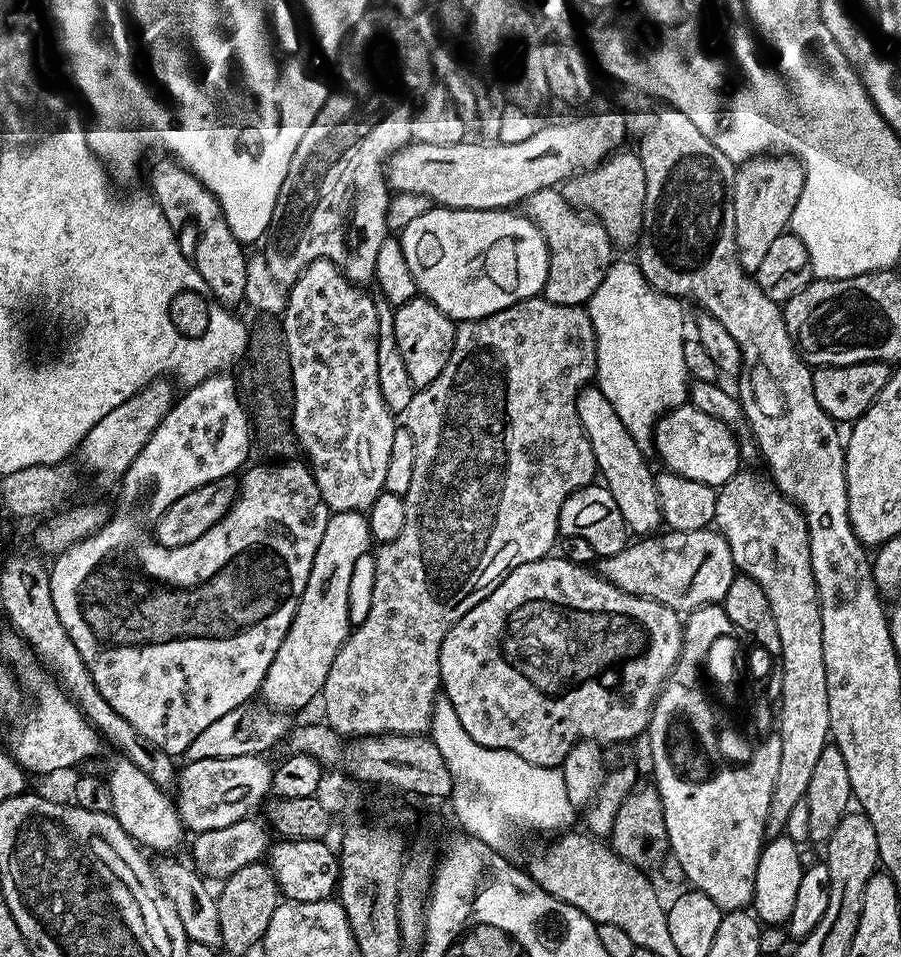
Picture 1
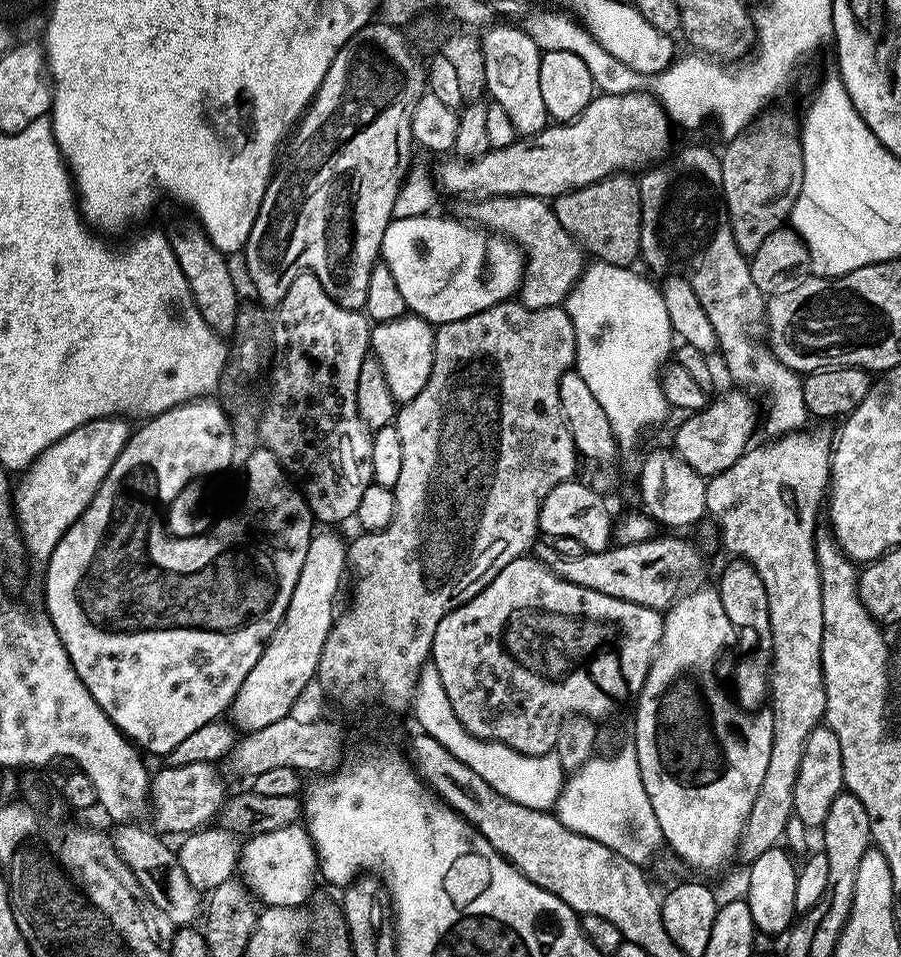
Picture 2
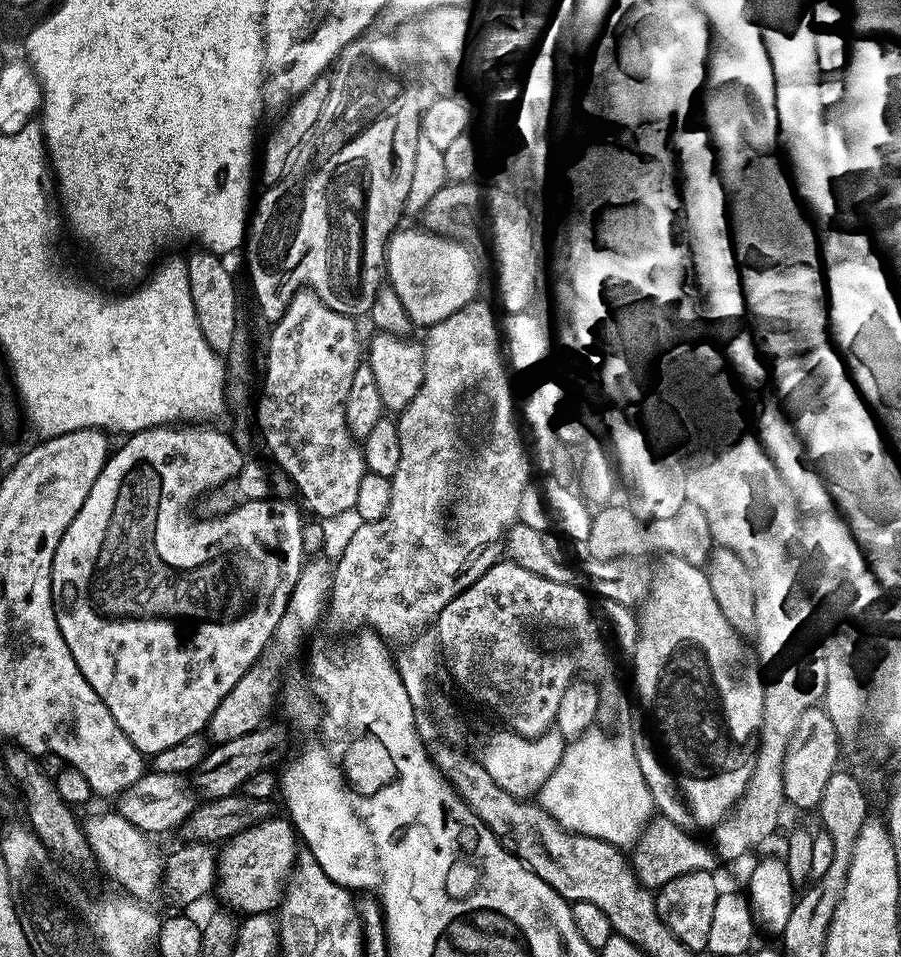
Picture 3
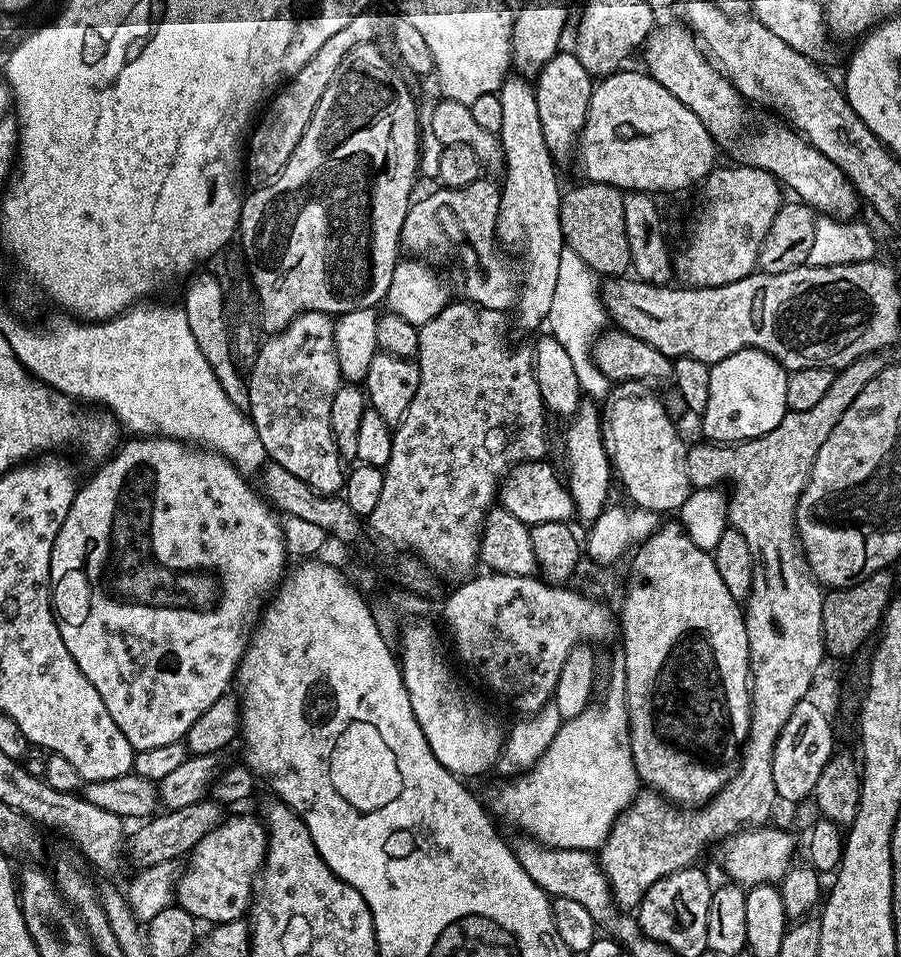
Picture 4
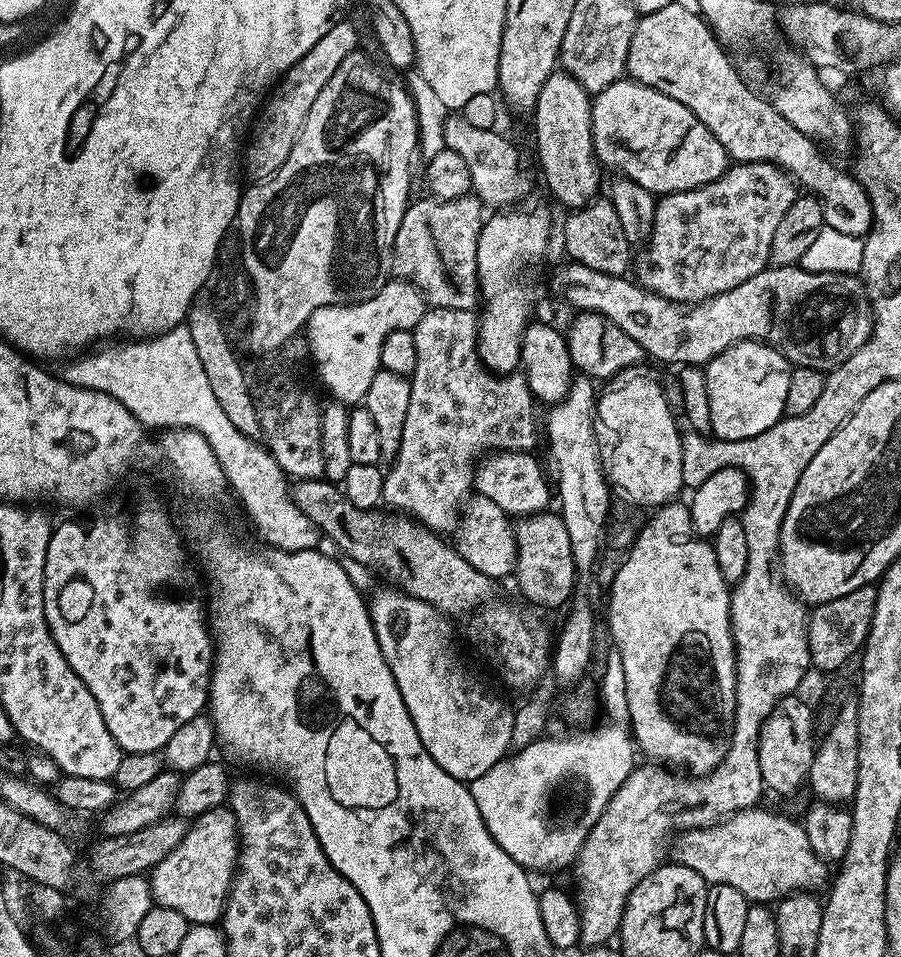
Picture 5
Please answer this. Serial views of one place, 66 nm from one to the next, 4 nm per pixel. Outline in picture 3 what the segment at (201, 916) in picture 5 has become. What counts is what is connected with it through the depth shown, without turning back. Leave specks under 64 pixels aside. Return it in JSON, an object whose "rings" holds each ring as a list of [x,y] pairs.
{"rings":[[[287,818],[264,820],[231,836],[218,852],[218,888],[225,892],[225,905],[240,914],[271,913],[283,897],[297,855],[296,829]]]}

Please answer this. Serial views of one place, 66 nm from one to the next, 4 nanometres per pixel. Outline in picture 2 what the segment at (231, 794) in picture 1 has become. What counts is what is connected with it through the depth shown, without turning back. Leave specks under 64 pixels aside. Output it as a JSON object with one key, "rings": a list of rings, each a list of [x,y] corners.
{"rings":[[[194,762],[190,766],[164,766],[157,776],[155,773],[151,777],[150,812],[153,817],[156,815],[155,827],[161,833],[199,832],[219,817],[220,809],[226,803],[226,795],[224,796],[224,780],[218,769],[216,764]]]}

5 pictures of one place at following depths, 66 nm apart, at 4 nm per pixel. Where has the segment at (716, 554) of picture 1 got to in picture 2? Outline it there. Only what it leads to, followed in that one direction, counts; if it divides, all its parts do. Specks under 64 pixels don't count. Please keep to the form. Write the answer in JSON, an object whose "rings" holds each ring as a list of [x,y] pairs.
{"rings":[[[657,534],[637,544],[617,543],[604,552],[584,551],[580,556],[567,555],[559,547],[551,548],[540,542],[535,545],[534,556],[566,582],[598,590],[598,594],[610,594],[610,598],[622,598],[647,608],[667,610],[699,585],[696,583],[704,572],[704,556],[690,541],[680,537],[683,535],[664,535],[668,536]]]}

